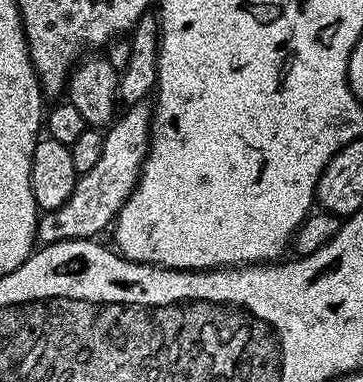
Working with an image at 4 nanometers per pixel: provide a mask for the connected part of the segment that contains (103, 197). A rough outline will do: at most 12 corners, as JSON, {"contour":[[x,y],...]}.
{"contour":[[133,102],[103,131],[102,156],[41,243],[95,239],[115,223],[148,155],[153,107]]}

